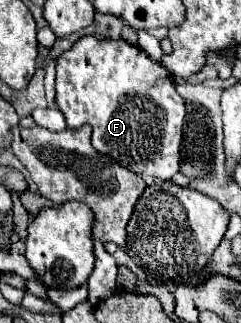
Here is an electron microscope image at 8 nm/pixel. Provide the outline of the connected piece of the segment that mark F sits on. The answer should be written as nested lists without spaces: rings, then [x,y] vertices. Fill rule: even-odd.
[[[86,35],[82,39],[78,39],[68,51],[64,51],[58,57],[58,65],[56,65],[56,105],[64,113],[66,123],[68,123],[70,129],[78,129],[82,125],[90,125],[92,127],[92,145],[94,145],[94,149],[98,153],[116,157],[116,163],[120,163],[128,171],[136,171],[136,175],[148,175],[148,177],[154,177],[154,179],[160,179],[160,181],[170,181],[180,171],[180,143],[182,143],[182,125],[184,125],[184,115],[186,115],[184,99],[176,91],[172,75],[160,63],[152,61],[142,49],[138,49],[138,47],[134,47],[134,45],[130,45],[130,43],[122,41],[122,39],[98,41],[92,35]]]

